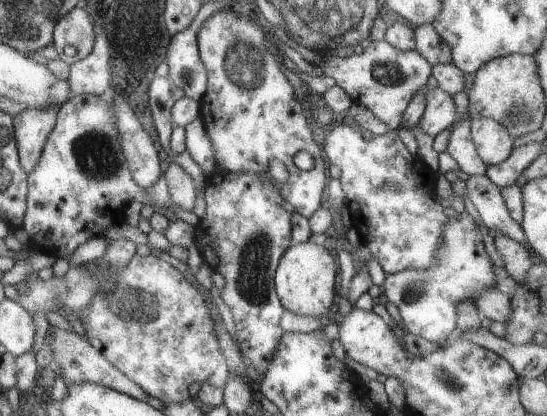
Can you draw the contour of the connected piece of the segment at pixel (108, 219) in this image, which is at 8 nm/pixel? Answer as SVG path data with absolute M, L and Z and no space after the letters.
M80 95L60 105L55 127L48 135L37 165L28 175L28 206L21 228L29 234L30 246L35 250L70 261L79 245L87 243L93 237L106 237L108 227L120 223L125 207L131 201L149 205L154 213L165 215L170 222L181 220L192 226L200 222L195 213L181 209L175 202L168 206L158 206L150 200L144 188L131 175L116 121L114 103L104 95Z

